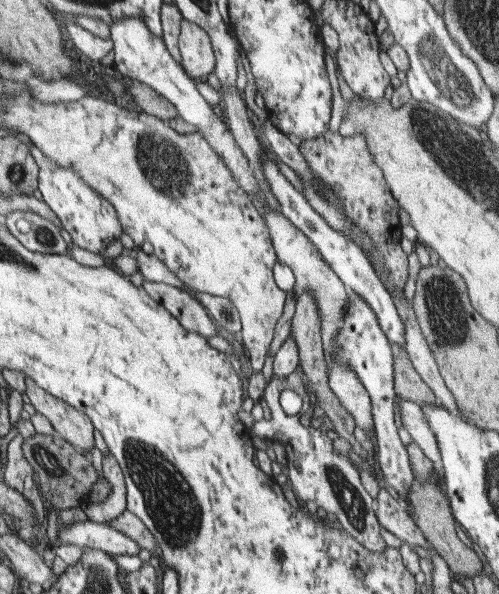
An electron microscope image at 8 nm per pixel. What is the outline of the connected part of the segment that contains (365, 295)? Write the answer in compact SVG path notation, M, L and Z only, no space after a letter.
M272 157L261 160L261 164L273 195L281 204L281 214L289 219L299 231L303 232L309 238L309 241L312 241L317 246L322 258L331 266L331 269L337 274L337 277L344 283L344 286L352 293L361 296L371 306L388 340L405 348L405 324L399 315L392 295L386 290L384 283L377 275L376 270L364 251L343 232L331 229L331 227L323 221L321 215L315 213L315 209L313 209L313 206L306 200L303 193L296 190L291 182L281 174Z

